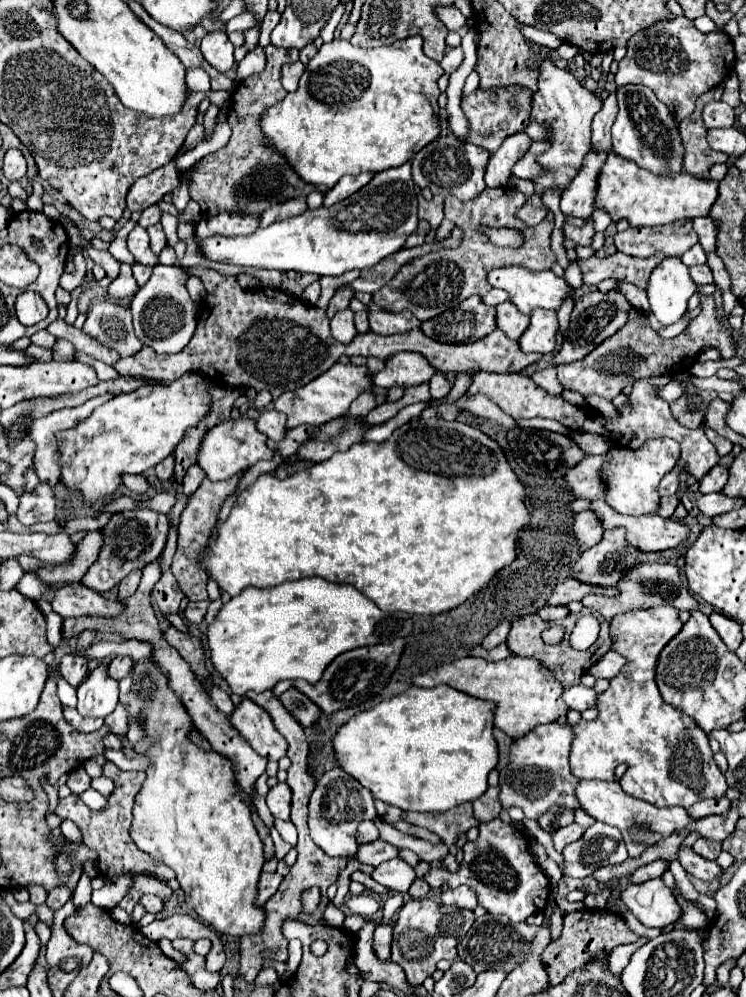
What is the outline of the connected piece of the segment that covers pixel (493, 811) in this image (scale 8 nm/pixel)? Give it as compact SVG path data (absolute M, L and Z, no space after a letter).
M489 787L483 797L475 799L475 817L481 823L489 823L499 817L501 813L501 801L499 801L499 787Z

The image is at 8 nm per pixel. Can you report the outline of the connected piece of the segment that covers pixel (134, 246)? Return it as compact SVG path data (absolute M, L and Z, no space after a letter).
M135 225L135 229L127 235L127 247L133 253L135 261L141 265L149 265L155 267L159 263L159 255L155 255L149 247L149 239L147 239L147 231L139 225Z

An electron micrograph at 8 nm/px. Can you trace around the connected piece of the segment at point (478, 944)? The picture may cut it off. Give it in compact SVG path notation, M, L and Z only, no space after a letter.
M483 915L481 919L477 919L471 929L467 931L467 935L461 939L457 951L459 951L459 959L469 963L473 967L475 973L483 973L483 971L505 971L511 973L515 967L519 967L529 951L531 951L531 941L535 939L539 927L535 925L527 925L527 923L511 923L507 917L503 915Z

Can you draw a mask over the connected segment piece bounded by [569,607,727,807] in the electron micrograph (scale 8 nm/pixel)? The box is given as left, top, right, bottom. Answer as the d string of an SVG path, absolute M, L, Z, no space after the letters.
M653 607L651 611L631 611L617 615L611 621L611 639L613 649L629 659L629 665L619 673L615 679L611 679L611 687L599 695L599 717L595 721L579 721L573 725L575 731L575 745L571 747L571 771L579 779L601 779L611 781L611 775L619 763L627 763L629 769L621 777L621 787L639 799L645 799L657 807L671 807L671 805L683 805L691 807L693 803L701 799L721 799L727 793L727 783L723 773L717 769L713 761L713 751L709 747L709 739L703 729L695 727L695 721L687 719L679 709L667 705L657 689L655 683L655 663L659 657L659 651L665 643L669 643L671 637L675 637L681 631L683 623L677 617L677 611L673 607Z

